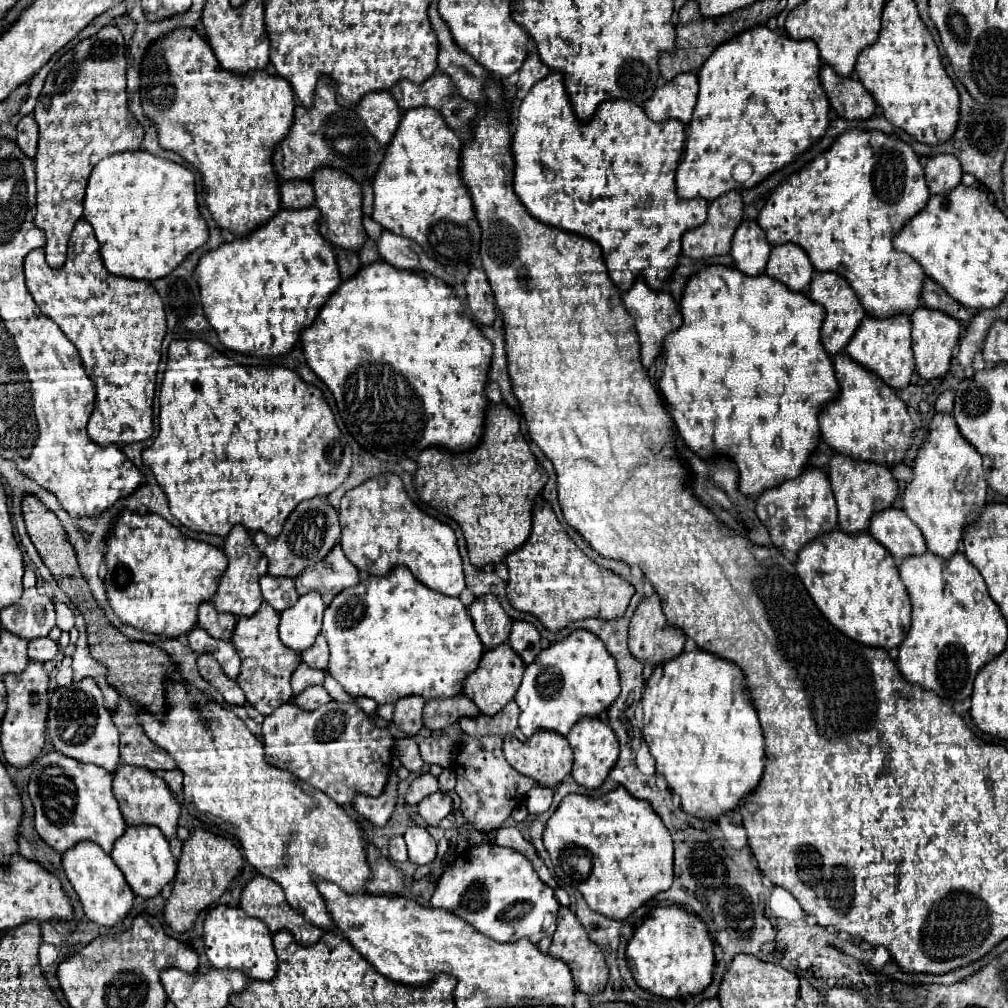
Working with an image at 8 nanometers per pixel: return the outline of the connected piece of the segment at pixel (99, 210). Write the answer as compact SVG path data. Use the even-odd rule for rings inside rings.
M145 150L121 152L101 160L89 178L83 202L83 218L93 226L97 242L101 246L101 258L109 274L135 280L157 280L173 272L187 254L203 246L209 238L205 220L197 210L195 200L195 174L183 164L157 158Z

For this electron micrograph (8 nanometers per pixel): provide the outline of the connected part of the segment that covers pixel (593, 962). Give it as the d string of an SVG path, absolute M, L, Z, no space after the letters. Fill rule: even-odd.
M561 906L557 920L559 922L557 922L557 930L553 934L553 942L549 946L549 956L557 958L557 960L563 960L571 968L577 990L585 992L587 996L593 996L593 994L601 992L607 984L607 964L605 964L601 948L595 942L589 940L589 936L585 934L583 926L577 920L577 916L569 908Z

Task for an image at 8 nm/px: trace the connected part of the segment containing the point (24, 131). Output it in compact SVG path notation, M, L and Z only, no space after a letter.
M31 114L23 116L17 124L17 138L15 142L21 146L21 150L27 154L27 156L35 156L37 152L37 138L39 138L39 126L37 122L33 120Z

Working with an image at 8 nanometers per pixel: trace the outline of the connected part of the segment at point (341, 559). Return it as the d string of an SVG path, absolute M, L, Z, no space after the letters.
M339 544L317 566L309 566L305 574L295 578L299 594L315 590L321 594L325 604L329 604L343 588L355 584L359 584L359 570L345 558Z

